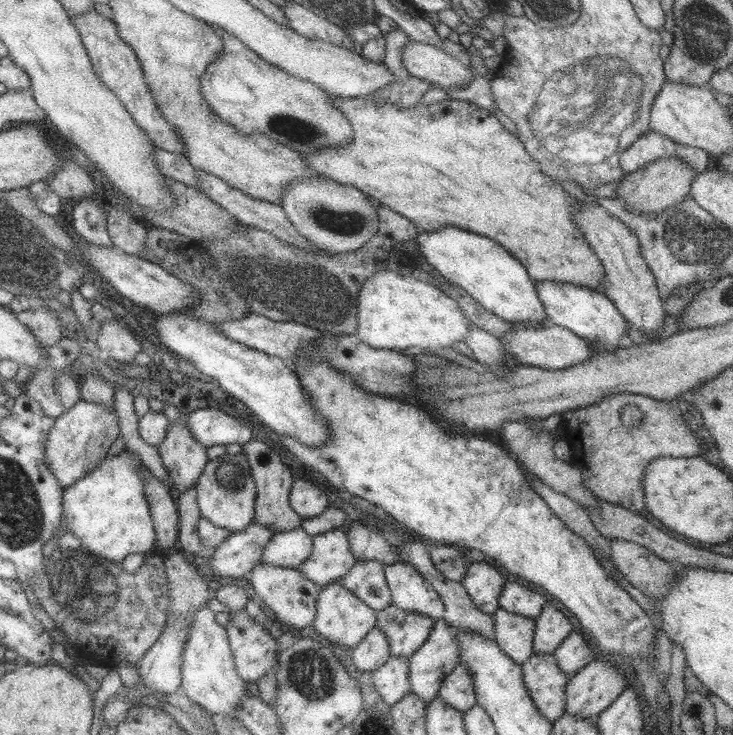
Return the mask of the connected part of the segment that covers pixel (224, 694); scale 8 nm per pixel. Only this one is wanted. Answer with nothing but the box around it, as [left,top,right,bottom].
[181,603,250,718]

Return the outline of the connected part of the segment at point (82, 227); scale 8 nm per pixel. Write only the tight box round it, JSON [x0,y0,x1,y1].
[73,199,113,246]

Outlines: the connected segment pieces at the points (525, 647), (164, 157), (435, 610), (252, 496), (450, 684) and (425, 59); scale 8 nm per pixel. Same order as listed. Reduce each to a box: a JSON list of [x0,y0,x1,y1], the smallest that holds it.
[[494,607,535,664],[154,147,198,188],[385,561,445,621],[197,452,257,533],[437,663,478,713],[402,40,475,92]]

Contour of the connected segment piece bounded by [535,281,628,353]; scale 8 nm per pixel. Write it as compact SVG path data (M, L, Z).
M535 281L535 286L549 317L549 323L567 328L585 338L596 353L614 353L620 339L628 336L625 317L604 293L557 281Z

